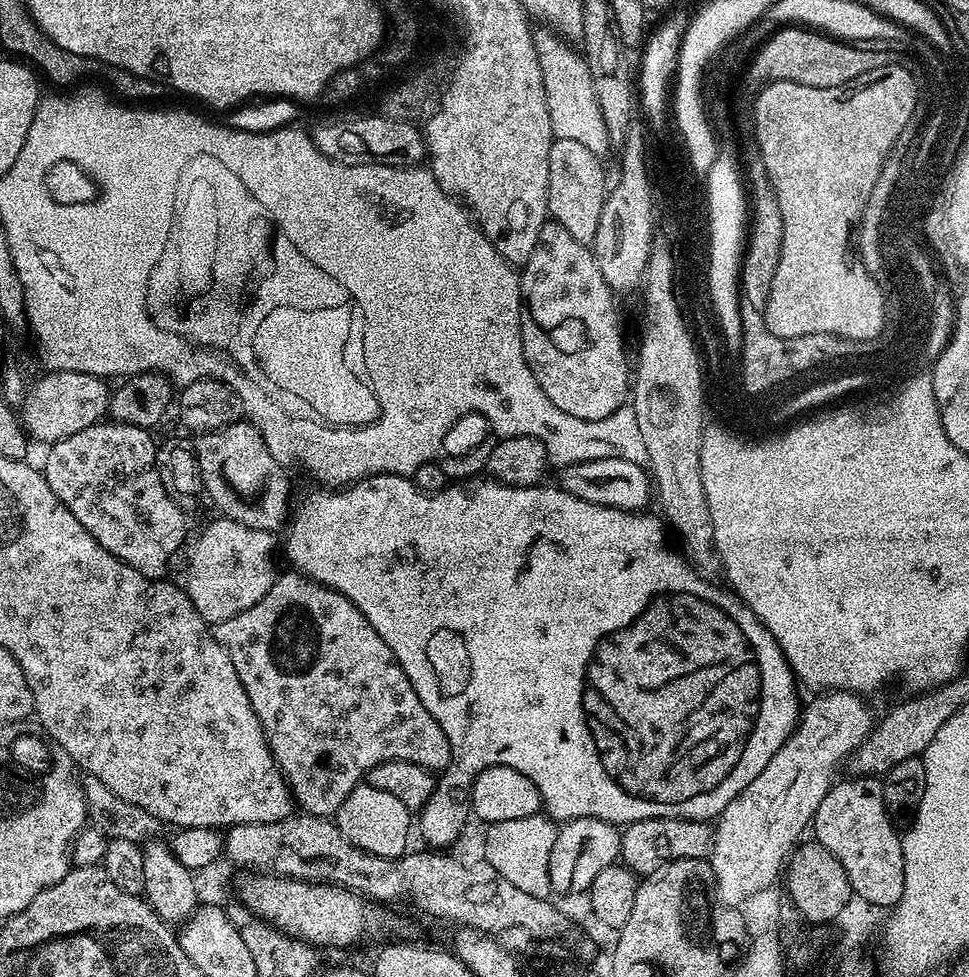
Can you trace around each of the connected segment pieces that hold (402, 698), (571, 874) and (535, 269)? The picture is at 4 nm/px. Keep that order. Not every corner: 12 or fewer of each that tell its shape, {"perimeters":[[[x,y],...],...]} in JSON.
{"perimeters":[[[295,570],[215,625],[295,807],[450,742],[378,630]],[[602,818],[559,825],[552,892],[587,893],[617,863],[622,832]],[[546,222],[520,278],[546,398],[610,418],[630,396],[620,316],[589,245]]]}

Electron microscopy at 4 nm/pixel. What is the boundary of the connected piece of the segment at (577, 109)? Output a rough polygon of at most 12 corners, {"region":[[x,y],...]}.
{"region":[[551,31],[535,33],[555,139],[610,148],[590,70]]}

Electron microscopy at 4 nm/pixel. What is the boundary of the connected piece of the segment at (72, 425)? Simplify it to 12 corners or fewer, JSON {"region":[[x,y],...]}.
{"region":[[48,370],[22,400],[51,446],[108,416],[107,379]]}

